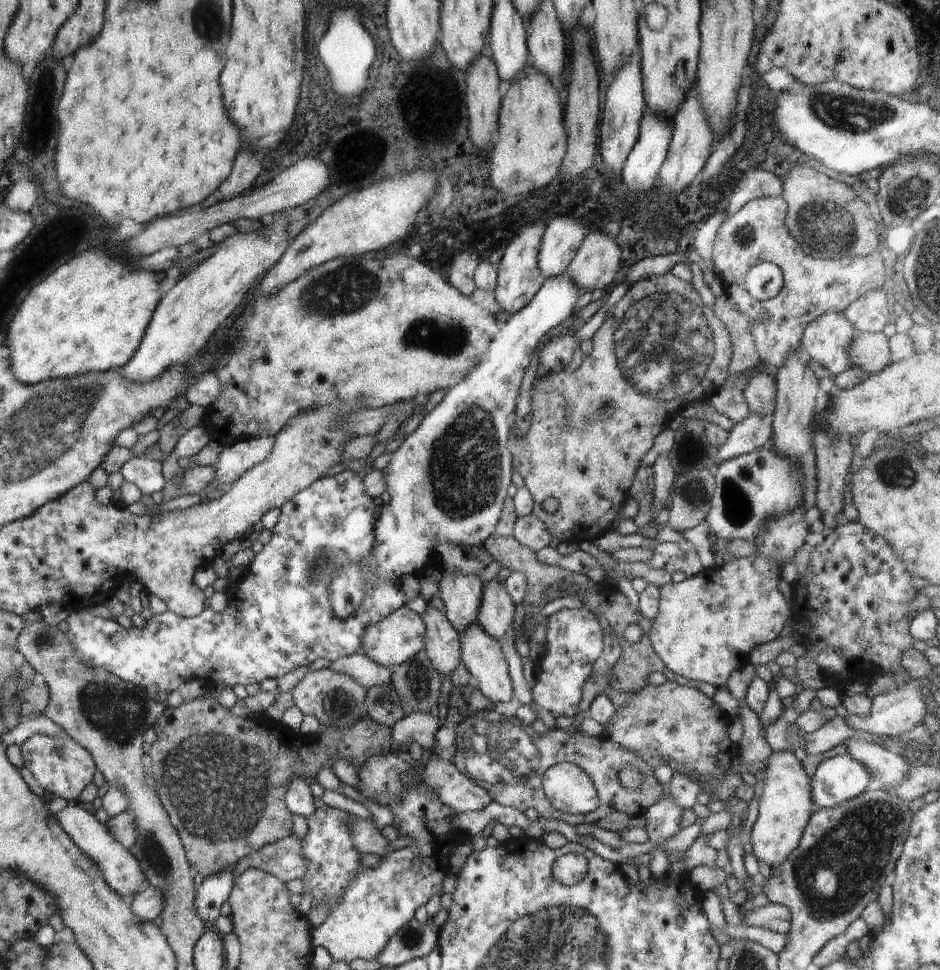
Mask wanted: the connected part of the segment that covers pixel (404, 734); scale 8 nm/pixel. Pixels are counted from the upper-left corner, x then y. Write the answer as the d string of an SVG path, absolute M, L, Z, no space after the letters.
M435 711L411 712L394 724L391 728L391 738L396 747L407 749L414 741L425 751L433 748L438 729Z

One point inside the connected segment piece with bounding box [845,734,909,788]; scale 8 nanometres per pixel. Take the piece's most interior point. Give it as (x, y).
(887, 768)

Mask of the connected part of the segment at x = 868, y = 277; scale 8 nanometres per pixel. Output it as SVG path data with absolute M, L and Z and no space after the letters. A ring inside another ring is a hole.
M781 196L752 199L736 214L724 220L720 225L712 249L711 260L714 277L720 278L724 292L733 300L734 305L740 309L740 312L751 318L753 322L751 333L761 362L765 364L766 369L769 364L778 368L781 364L784 364L786 357L792 351L800 350L804 329L815 318L832 311L835 313L843 312L852 304L852 301L866 295L867 292L884 290L890 283L885 269L889 259L877 259L873 256L841 256L832 259L815 259L813 256L807 255L786 228L786 211L787 204ZM758 263L774 263L780 268L784 278L785 285L782 290L774 298L765 301L756 300L748 292L745 283L746 273Z

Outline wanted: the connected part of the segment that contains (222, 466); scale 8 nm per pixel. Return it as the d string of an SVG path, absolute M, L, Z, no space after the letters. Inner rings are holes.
M256 436L225 445L216 463L214 480L203 494L217 489L220 484L230 484L249 468L262 462L272 450L275 436Z

